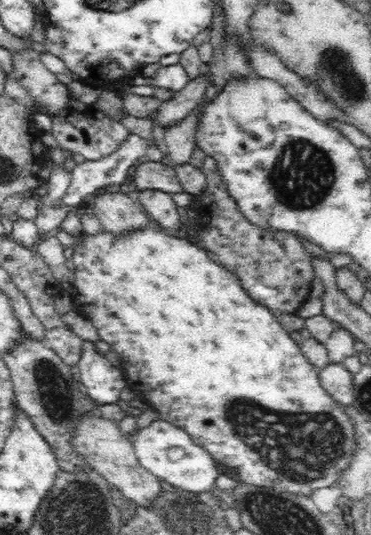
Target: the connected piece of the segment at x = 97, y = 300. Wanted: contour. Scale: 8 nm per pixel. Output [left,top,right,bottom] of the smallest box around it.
[69,226,355,495]

